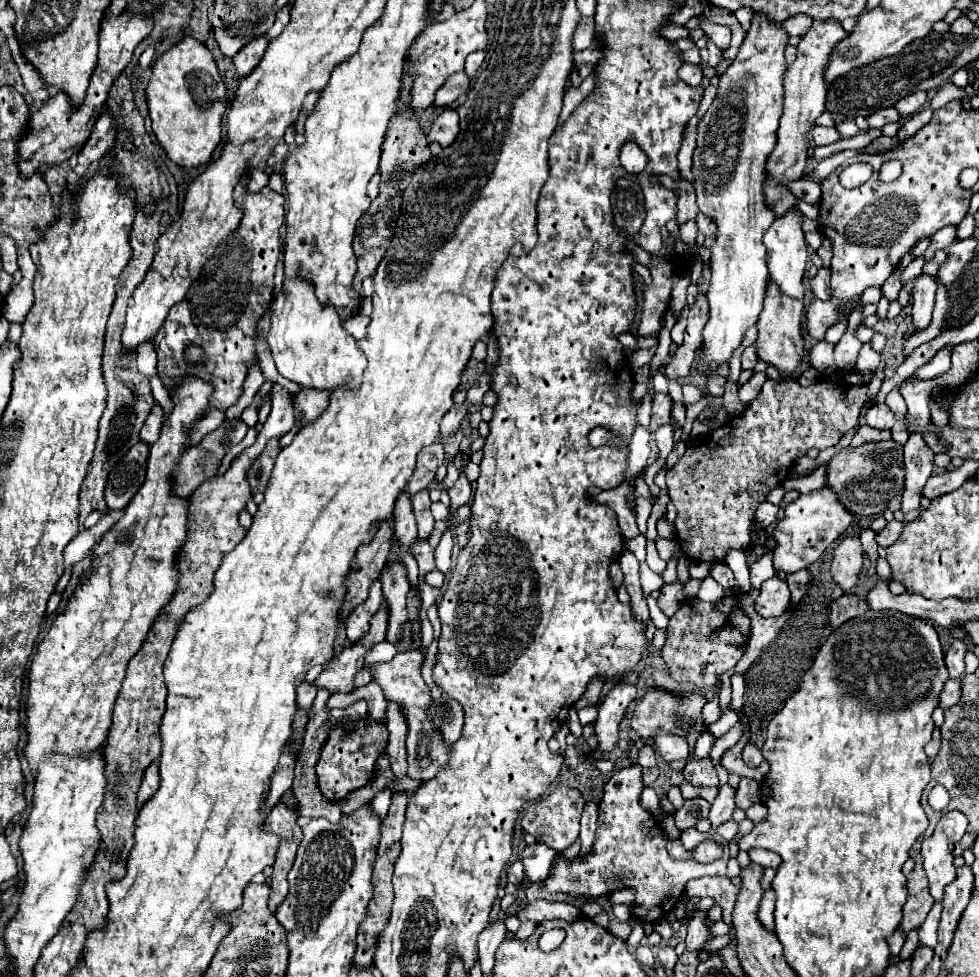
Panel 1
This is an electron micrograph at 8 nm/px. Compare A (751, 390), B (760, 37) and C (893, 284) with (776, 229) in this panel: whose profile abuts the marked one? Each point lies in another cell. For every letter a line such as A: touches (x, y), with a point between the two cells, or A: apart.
A: apart
B: touches (766, 251)
C: apart

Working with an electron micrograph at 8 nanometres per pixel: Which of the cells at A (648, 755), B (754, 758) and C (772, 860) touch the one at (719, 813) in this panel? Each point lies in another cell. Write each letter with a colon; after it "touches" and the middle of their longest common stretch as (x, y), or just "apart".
A: apart
B: apart
C: apart

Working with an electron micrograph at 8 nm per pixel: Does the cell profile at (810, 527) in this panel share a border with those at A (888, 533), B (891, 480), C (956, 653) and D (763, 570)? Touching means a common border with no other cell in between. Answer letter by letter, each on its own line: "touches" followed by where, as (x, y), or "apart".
A: apart
B: touches (840, 501)
C: apart
D: touches (771, 561)

